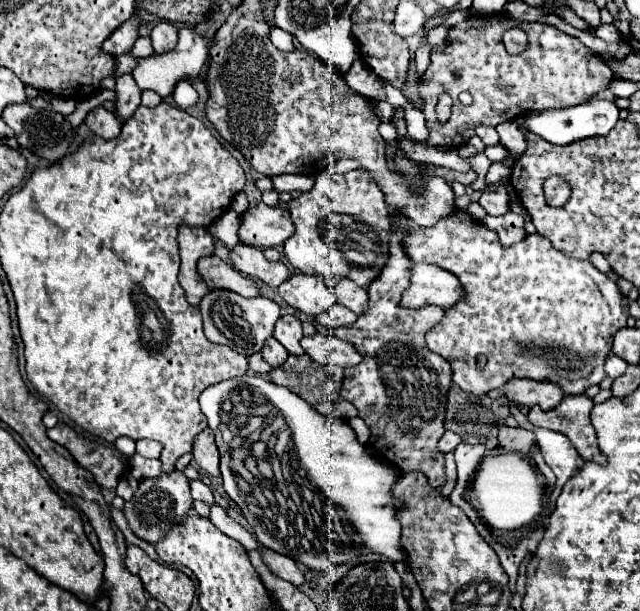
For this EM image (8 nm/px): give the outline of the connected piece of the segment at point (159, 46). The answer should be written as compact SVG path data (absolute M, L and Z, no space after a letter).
M157 23L151 31L151 43L155 53L165 53L175 49L177 43L177 27L171 23Z

